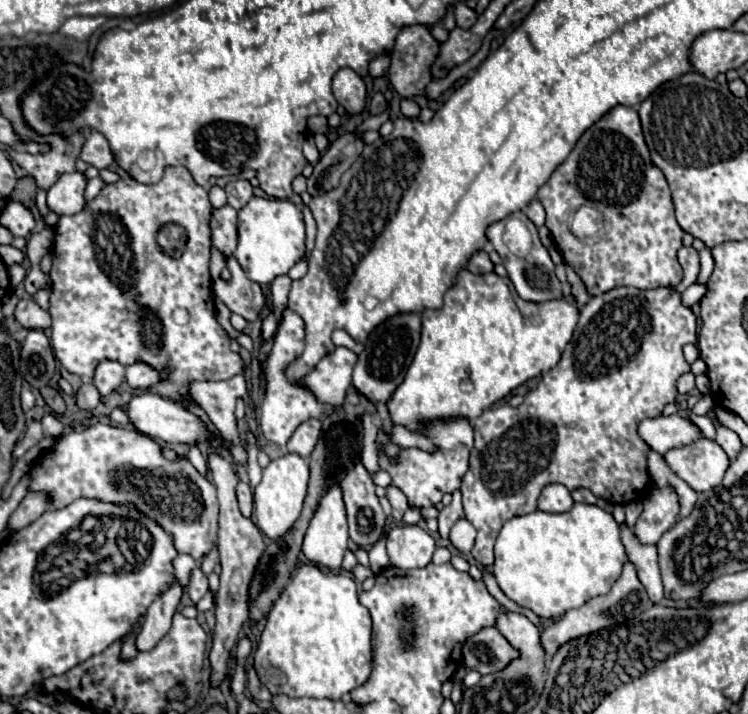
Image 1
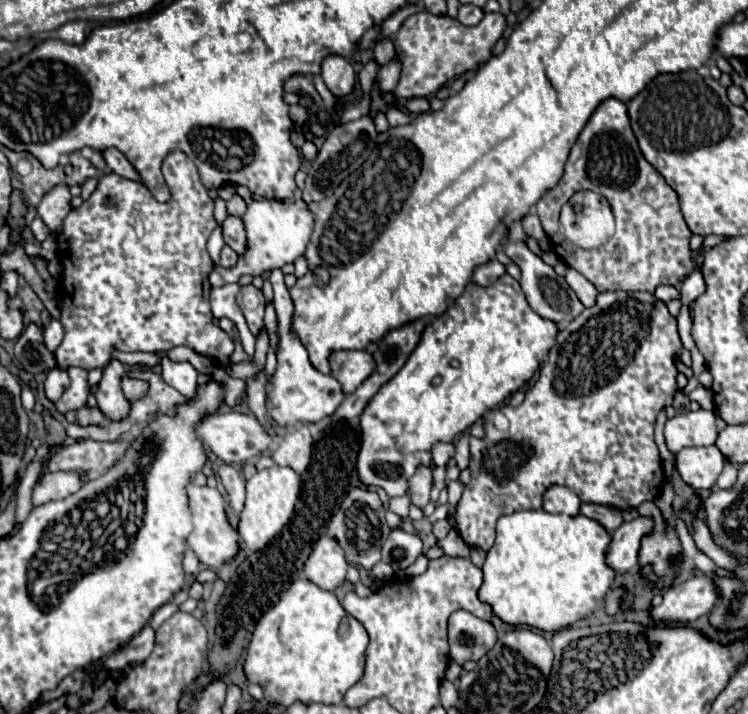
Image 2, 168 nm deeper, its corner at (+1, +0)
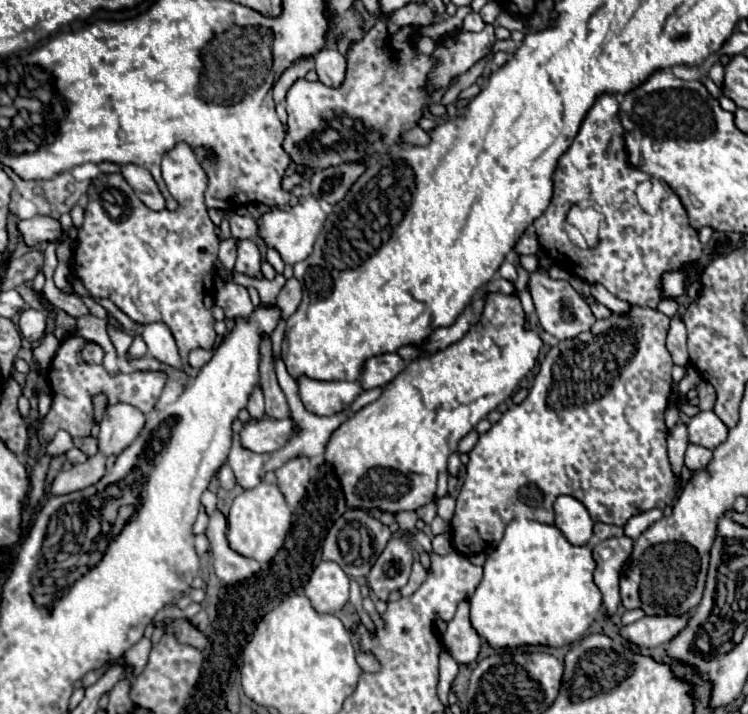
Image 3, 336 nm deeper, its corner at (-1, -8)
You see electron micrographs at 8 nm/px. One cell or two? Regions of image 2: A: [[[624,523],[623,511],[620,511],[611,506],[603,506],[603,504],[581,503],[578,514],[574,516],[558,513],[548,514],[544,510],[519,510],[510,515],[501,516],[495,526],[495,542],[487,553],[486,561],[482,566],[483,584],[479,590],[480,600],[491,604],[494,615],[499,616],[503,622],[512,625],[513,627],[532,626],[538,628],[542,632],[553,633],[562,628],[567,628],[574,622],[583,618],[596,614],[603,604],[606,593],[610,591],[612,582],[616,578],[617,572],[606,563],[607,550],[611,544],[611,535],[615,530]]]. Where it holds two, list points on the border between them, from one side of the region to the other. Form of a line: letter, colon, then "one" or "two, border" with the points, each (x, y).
A: two, border (579, 513), (596, 519), (611, 534)

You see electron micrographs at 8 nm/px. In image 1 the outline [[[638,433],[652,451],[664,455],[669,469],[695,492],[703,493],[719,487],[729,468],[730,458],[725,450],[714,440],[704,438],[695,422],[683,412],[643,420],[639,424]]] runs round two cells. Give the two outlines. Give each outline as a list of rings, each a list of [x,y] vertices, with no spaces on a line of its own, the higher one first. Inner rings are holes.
[[[683,412],[643,420],[639,424],[638,433],[652,451],[661,455],[704,438],[695,422]]]
[[[707,438],[673,448],[665,453],[664,458],[669,469],[698,493],[719,487],[730,465],[725,450]]]

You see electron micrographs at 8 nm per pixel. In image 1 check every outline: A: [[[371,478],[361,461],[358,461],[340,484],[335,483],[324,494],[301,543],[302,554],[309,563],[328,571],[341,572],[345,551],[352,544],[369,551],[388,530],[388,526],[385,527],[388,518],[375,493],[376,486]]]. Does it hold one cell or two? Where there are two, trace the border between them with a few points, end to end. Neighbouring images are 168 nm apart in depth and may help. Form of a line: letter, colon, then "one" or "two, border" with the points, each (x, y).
A: two, border (339, 484), (347, 532), (351, 544)

